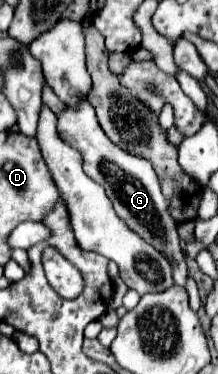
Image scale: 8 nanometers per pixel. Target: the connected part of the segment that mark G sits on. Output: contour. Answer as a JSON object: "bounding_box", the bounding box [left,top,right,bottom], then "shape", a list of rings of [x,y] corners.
{"bounding_box":[56,98,186,286],"shape":[[[80,98],[76,106],[66,106],[62,112],[56,114],[58,118],[58,134],[60,138],[76,148],[84,158],[84,172],[96,180],[108,194],[108,198],[114,204],[114,210],[118,216],[136,232],[140,234],[148,244],[152,244],[158,252],[164,256],[174,258],[174,282],[178,286],[186,286],[186,262],[184,252],[180,248],[180,238],[176,232],[176,222],[168,214],[168,200],[160,192],[160,184],[156,178],[156,172],[152,170],[152,164],[144,158],[136,158],[124,150],[120,150],[116,144],[108,140],[104,130],[100,128],[94,108],[86,98]]]}

